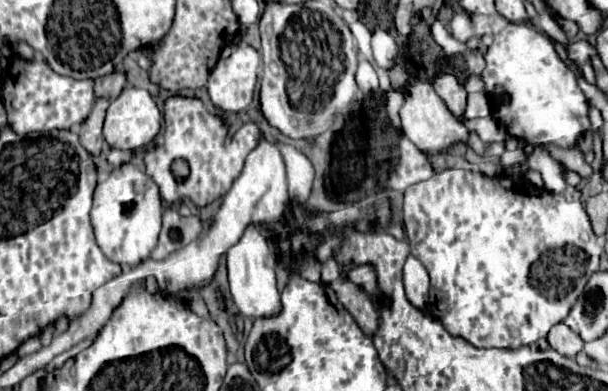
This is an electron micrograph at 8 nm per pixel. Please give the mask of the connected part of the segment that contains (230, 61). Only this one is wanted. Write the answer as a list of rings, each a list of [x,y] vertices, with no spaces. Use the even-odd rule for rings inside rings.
[[[237,45],[231,57],[219,59],[207,81],[213,105],[223,111],[241,111],[249,107],[259,63],[259,51],[251,45]]]

